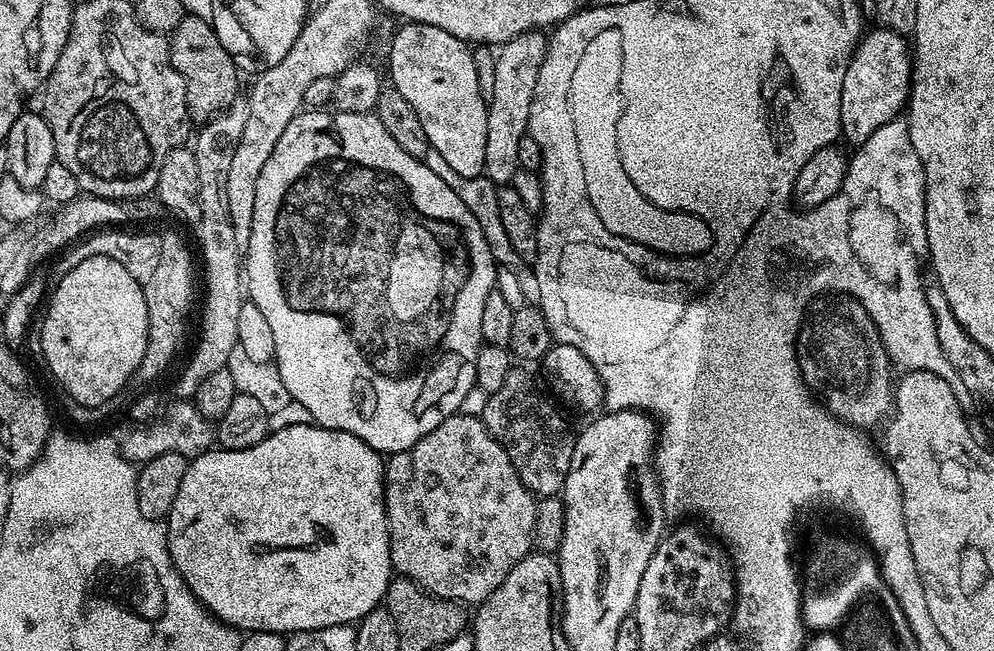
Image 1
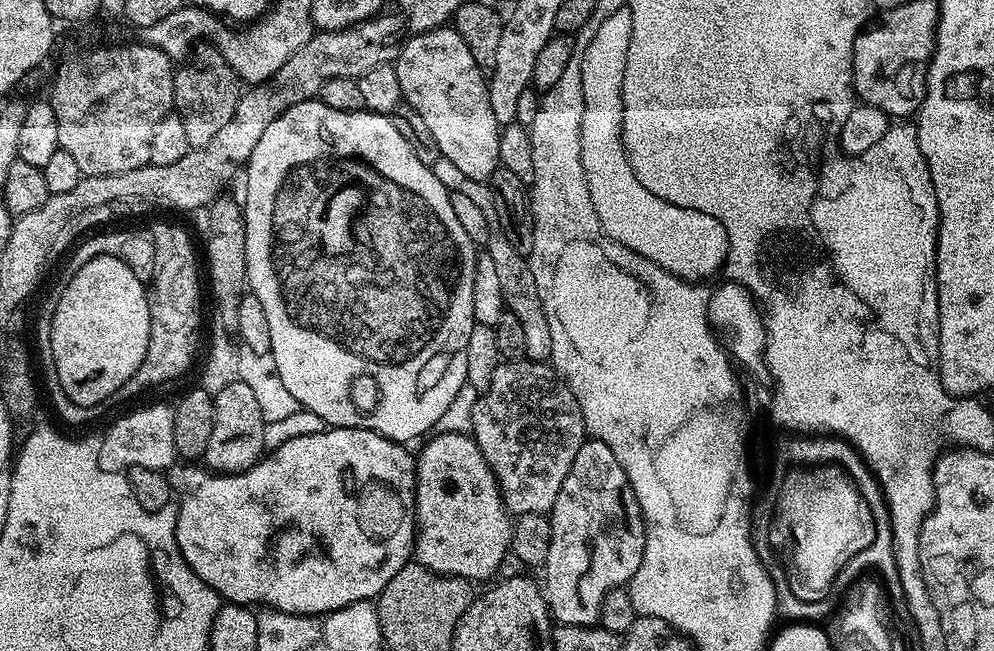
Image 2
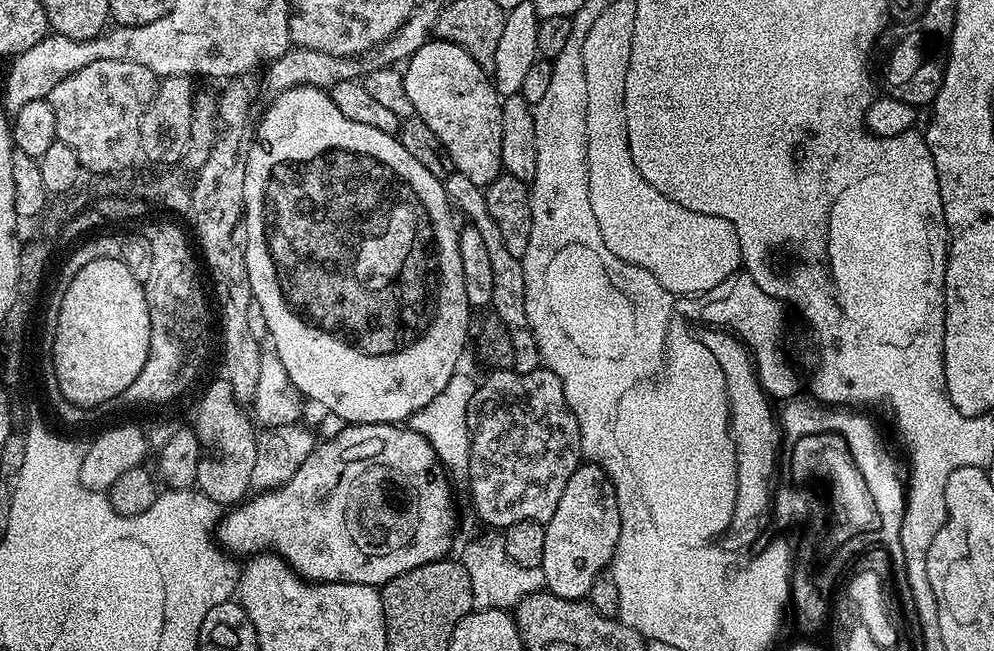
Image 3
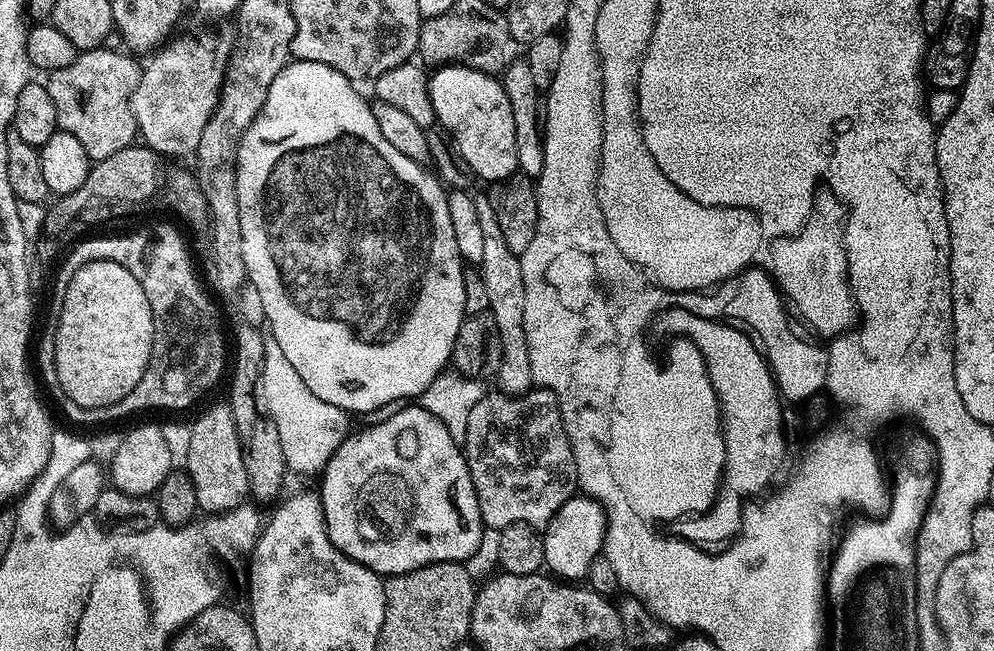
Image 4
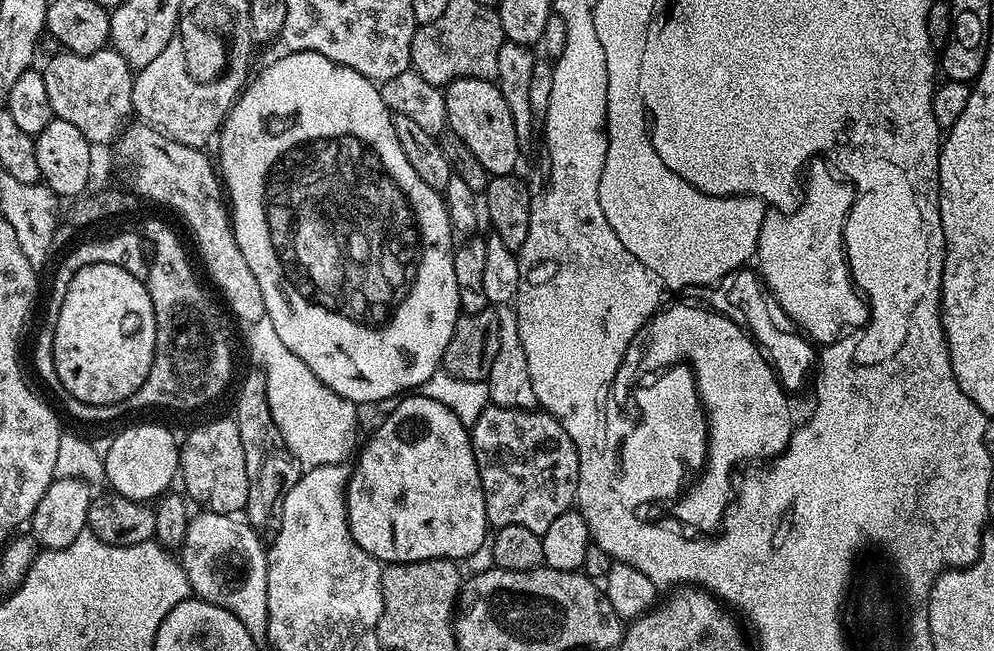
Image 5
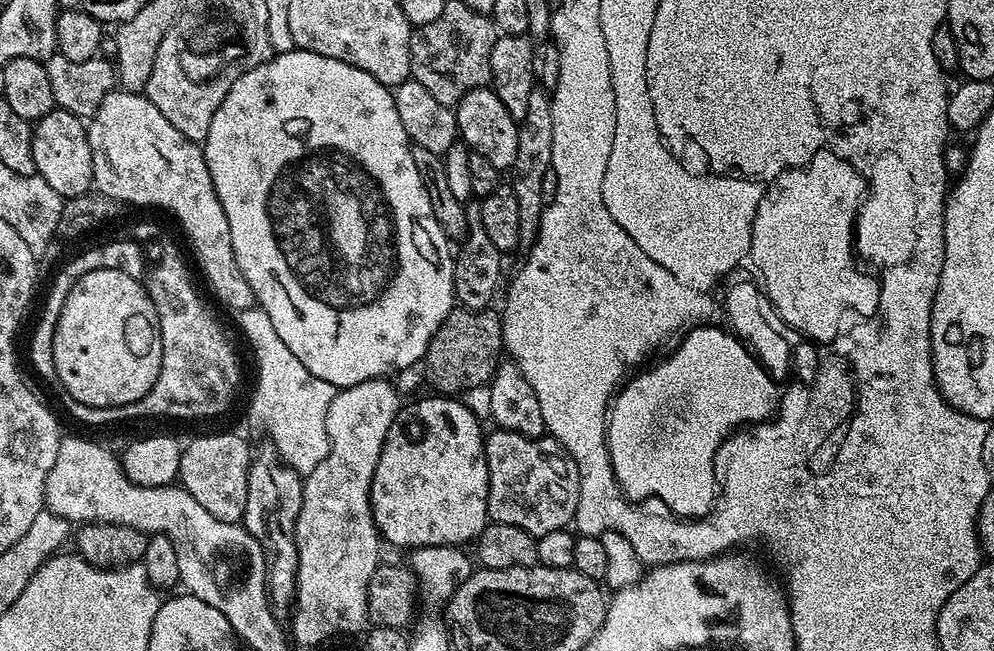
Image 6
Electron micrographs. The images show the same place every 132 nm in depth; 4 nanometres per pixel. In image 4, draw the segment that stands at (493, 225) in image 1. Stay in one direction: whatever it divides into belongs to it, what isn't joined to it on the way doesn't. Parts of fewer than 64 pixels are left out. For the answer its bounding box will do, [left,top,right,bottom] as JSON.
[472,190,534,396]

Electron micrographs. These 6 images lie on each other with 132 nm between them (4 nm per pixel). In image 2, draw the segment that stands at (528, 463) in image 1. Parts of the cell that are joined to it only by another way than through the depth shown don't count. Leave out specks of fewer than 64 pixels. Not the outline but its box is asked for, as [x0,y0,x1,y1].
[470,358,586,516]

